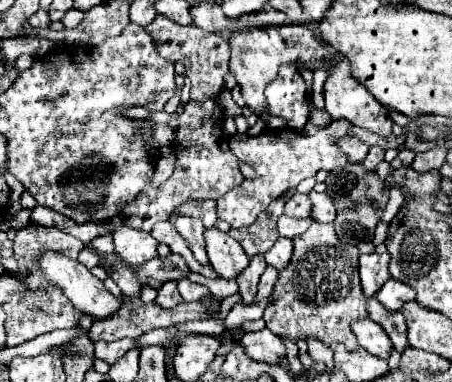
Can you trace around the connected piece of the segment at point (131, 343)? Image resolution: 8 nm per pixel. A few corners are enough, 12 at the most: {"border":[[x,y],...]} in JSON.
{"border":[[134,339],[96,341],[94,355],[116,363],[126,351],[138,347]]}

